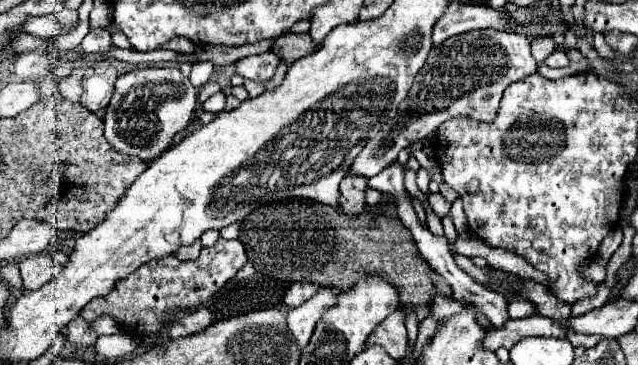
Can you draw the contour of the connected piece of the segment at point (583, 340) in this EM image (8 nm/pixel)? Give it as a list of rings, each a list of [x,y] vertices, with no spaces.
[[[569,332],[569,334],[567,334],[567,340],[573,342],[573,346],[591,348],[591,346],[595,346],[601,338],[599,338],[599,336],[589,336],[589,334],[575,334],[575,332]]]

